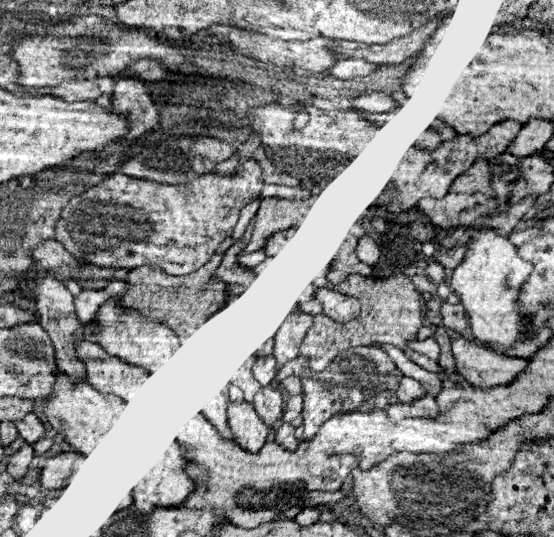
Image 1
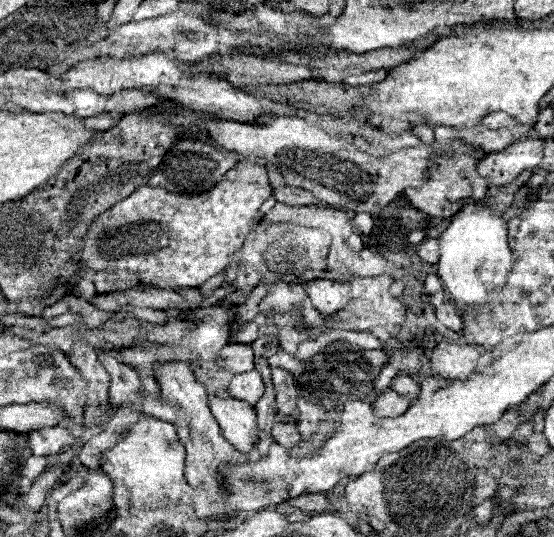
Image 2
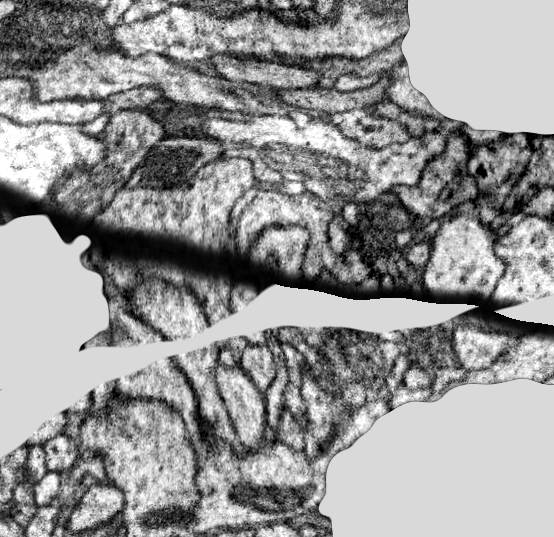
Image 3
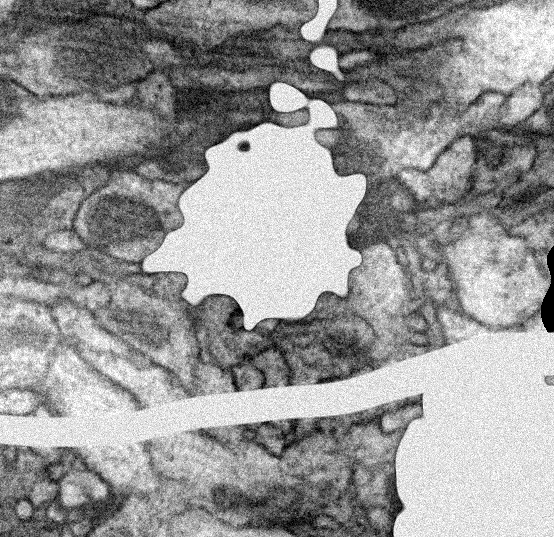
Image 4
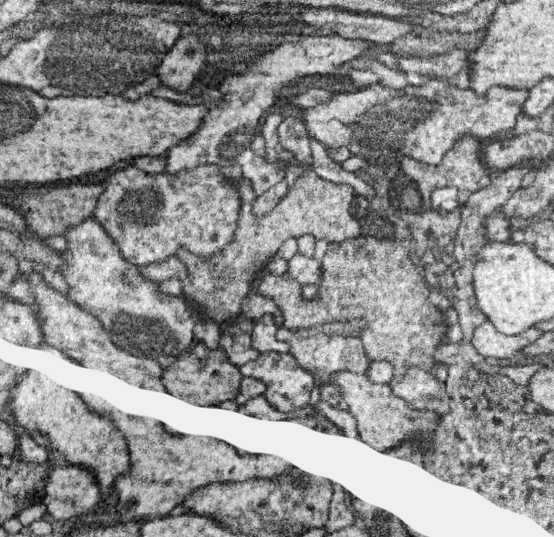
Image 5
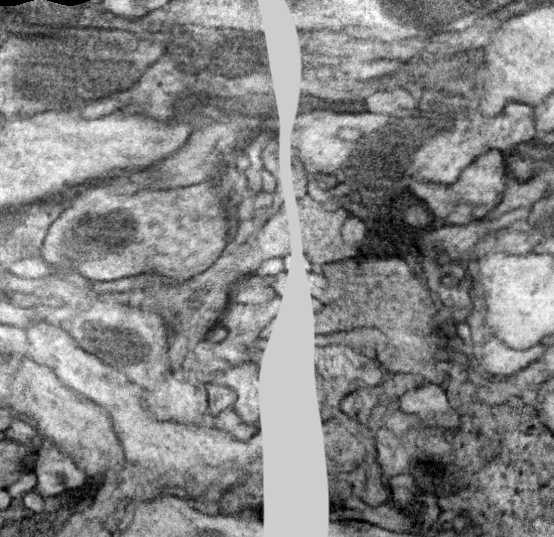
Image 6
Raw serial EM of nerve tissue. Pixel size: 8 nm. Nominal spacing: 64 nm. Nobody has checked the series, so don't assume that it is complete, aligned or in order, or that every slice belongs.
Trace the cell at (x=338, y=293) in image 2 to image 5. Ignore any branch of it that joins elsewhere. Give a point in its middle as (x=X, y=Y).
(x=306, y=271)

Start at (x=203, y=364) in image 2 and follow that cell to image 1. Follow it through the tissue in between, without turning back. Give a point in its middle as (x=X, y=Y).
(x=188, y=302)

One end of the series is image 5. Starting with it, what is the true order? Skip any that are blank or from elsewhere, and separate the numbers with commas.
5, 6, 4, 1, 3, 2

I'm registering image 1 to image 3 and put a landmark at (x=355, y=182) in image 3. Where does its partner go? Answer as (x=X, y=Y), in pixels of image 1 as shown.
(x=384, y=199)

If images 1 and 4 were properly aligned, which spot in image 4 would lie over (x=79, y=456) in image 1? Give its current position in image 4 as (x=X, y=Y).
(x=98, y=481)

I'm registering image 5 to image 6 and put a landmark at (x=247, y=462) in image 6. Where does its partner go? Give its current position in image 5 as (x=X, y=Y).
(x=268, y=479)

